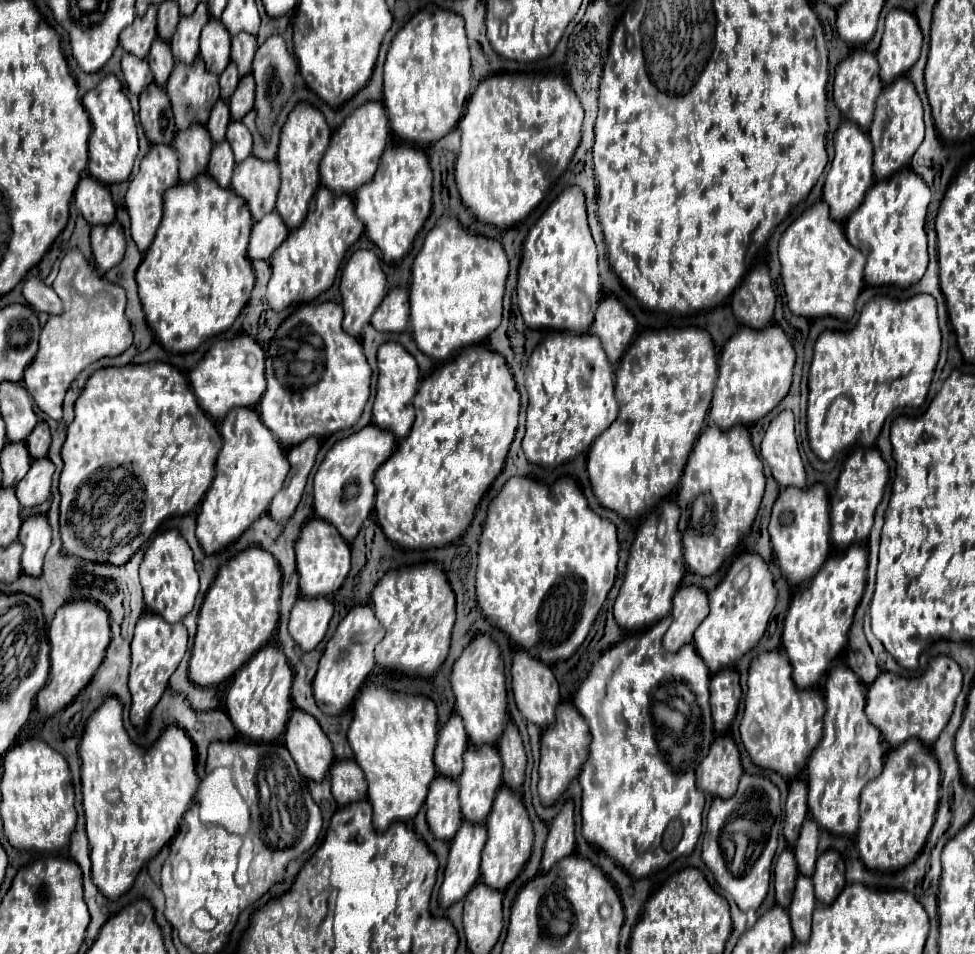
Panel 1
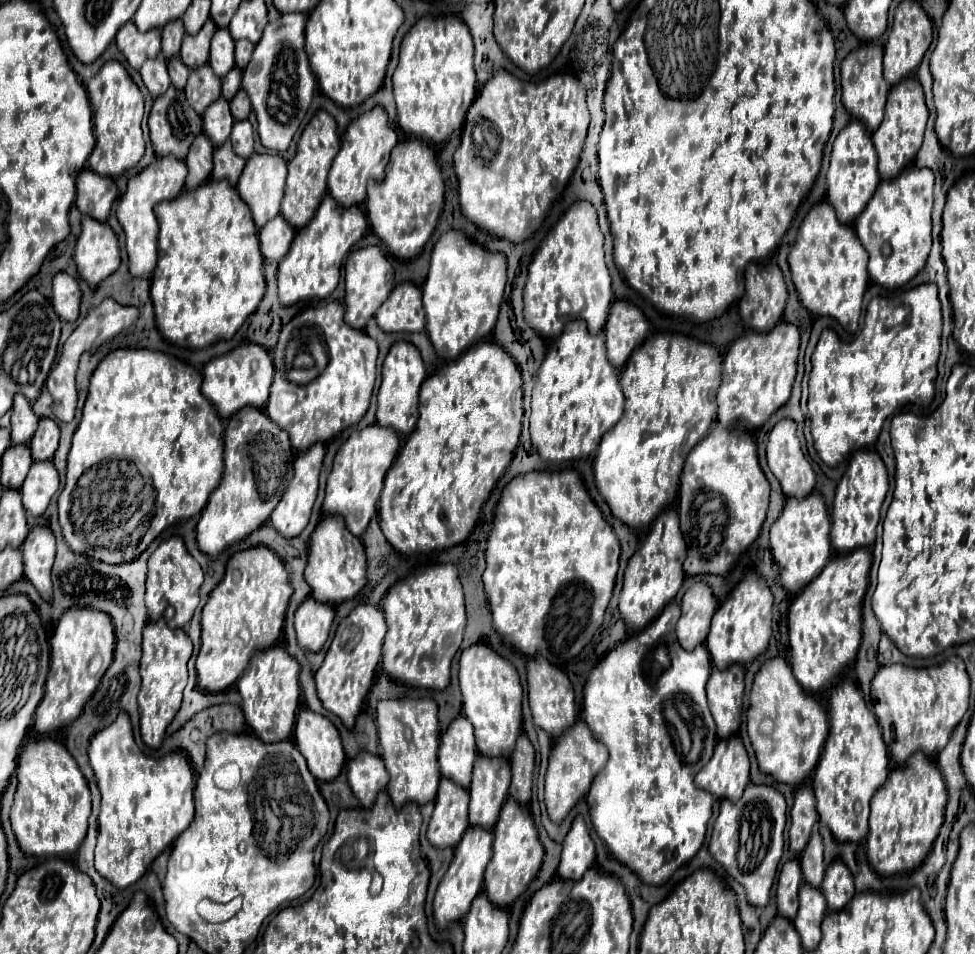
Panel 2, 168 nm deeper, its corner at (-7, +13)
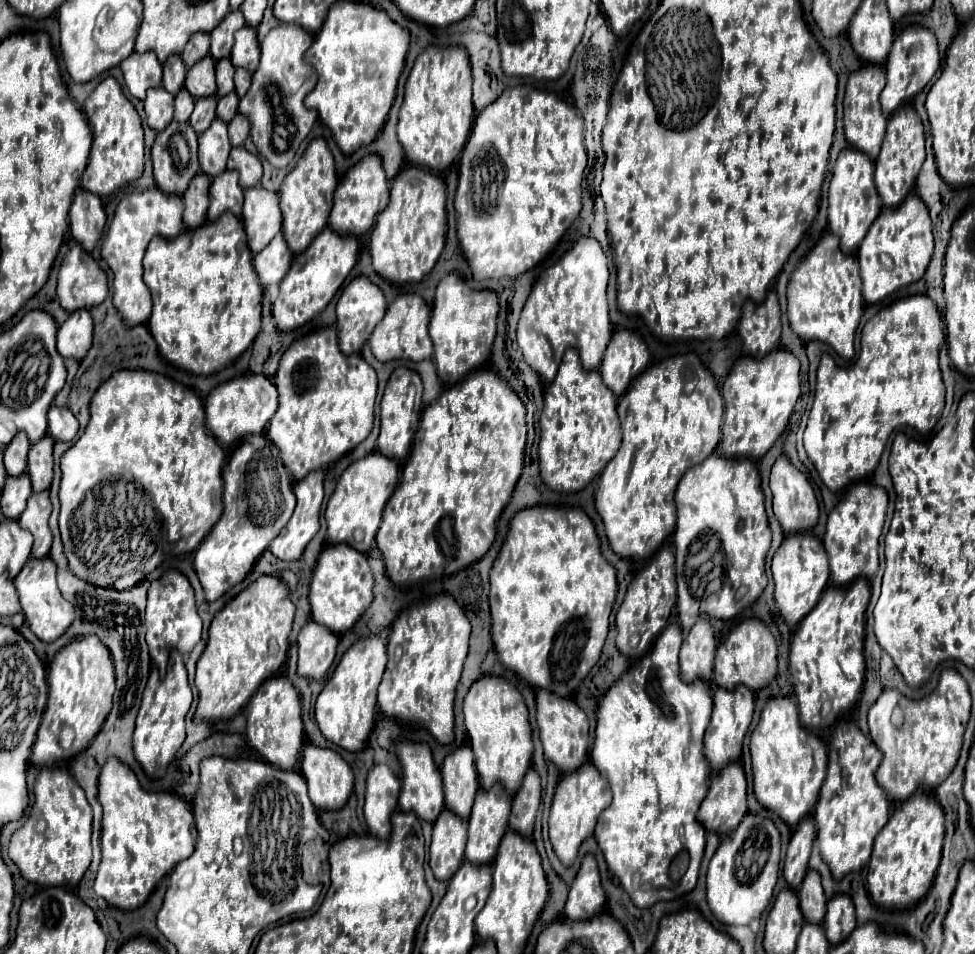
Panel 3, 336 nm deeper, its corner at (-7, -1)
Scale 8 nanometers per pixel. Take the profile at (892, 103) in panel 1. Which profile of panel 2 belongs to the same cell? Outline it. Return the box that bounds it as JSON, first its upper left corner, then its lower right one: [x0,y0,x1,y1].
[873,75,929,179]

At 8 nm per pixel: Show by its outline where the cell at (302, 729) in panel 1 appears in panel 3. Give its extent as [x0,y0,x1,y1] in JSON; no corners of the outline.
[301,743,353,811]

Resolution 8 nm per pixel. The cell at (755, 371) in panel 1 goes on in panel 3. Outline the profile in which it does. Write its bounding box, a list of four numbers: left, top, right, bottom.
[721,349,801,461]

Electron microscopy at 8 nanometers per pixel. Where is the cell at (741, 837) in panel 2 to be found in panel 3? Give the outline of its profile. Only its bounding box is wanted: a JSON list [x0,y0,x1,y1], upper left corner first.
[707,815,779,925]

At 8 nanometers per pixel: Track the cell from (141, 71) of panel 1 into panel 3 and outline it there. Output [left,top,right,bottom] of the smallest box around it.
[145,87,173,133]

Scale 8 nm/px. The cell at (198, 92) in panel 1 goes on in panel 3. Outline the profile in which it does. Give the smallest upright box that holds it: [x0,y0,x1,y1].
[191,97,217,135]

